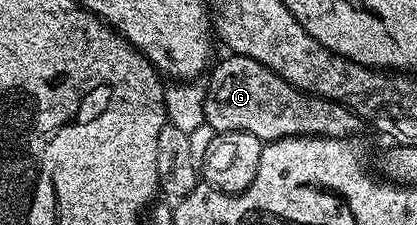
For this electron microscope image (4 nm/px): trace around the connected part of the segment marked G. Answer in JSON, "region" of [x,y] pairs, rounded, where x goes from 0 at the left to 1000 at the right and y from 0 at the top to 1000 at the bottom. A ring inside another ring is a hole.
{"region":[[[552,240],[542,249],[542,262],[525,284],[523,298],[516,289],[511,307],[501,316],[499,351],[492,369],[494,391],[494,440],[489,444],[489,516],[494,520],[494,560],[506,573],[506,582],[535,596],[537,587],[604,587],[604,604],[614,604],[628,636],[659,631],[664,613],[698,613],[700,604],[729,604],[731,596],[746,596],[748,604],[767,604],[770,613],[847,613],[851,604],[866,600],[866,578],[873,573],[873,547],[863,511],[854,498],[844,498],[835,480],[825,480],[825,462],[813,453],[799,453],[784,436],[770,436],[755,418],[734,418],[727,400],[712,400],[700,373],[683,364],[676,342],[662,320],[652,320],[633,284],[624,284],[614,267],[604,267],[595,249],[576,249],[573,240]]]}

